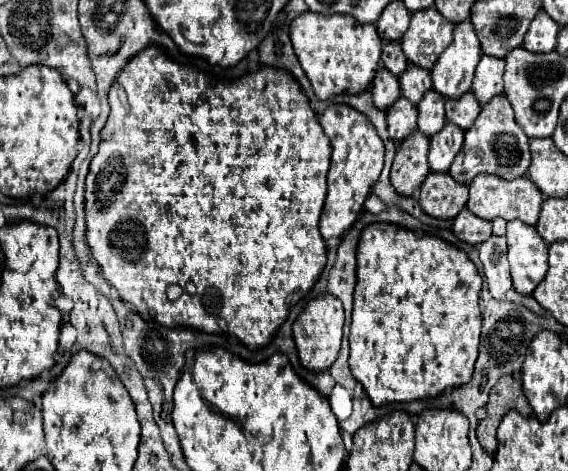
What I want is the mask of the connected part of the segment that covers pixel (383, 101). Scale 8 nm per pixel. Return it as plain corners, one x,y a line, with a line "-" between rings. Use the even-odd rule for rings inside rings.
381,68
373,80
373,102
379,110
387,110
387,106
391,106
399,96
401,96
401,88
399,88
399,80
395,74
387,72
385,68

